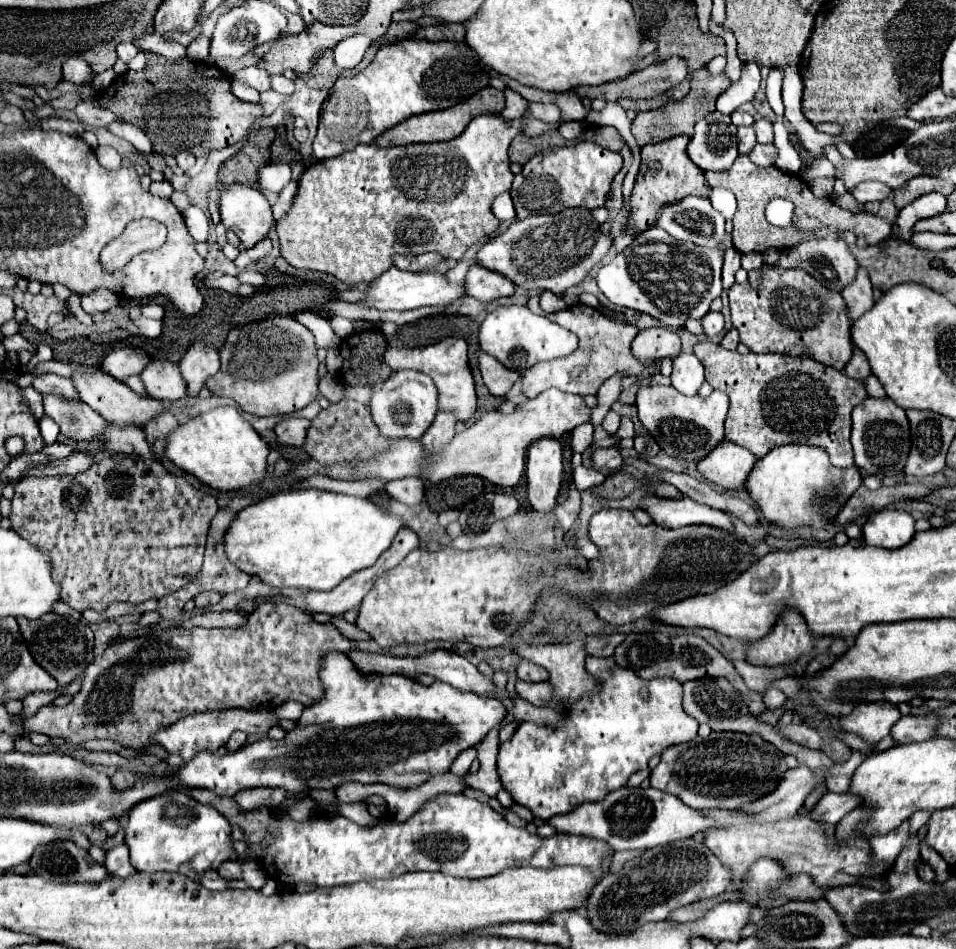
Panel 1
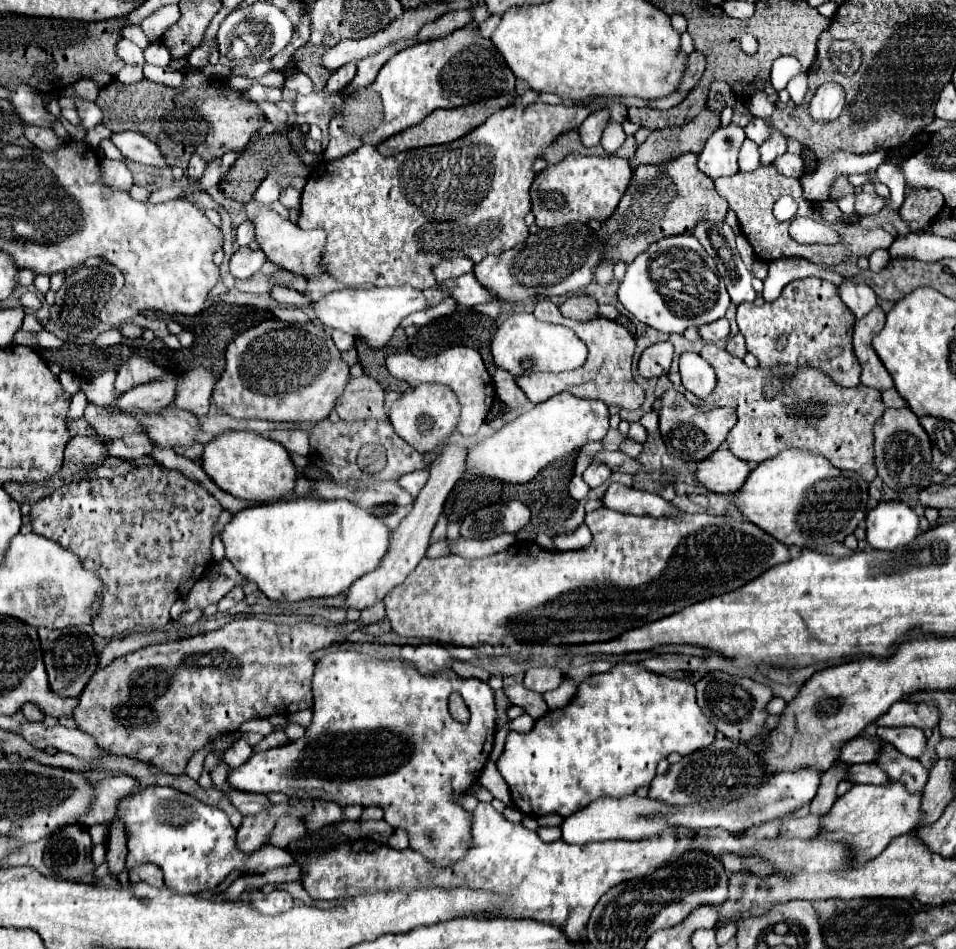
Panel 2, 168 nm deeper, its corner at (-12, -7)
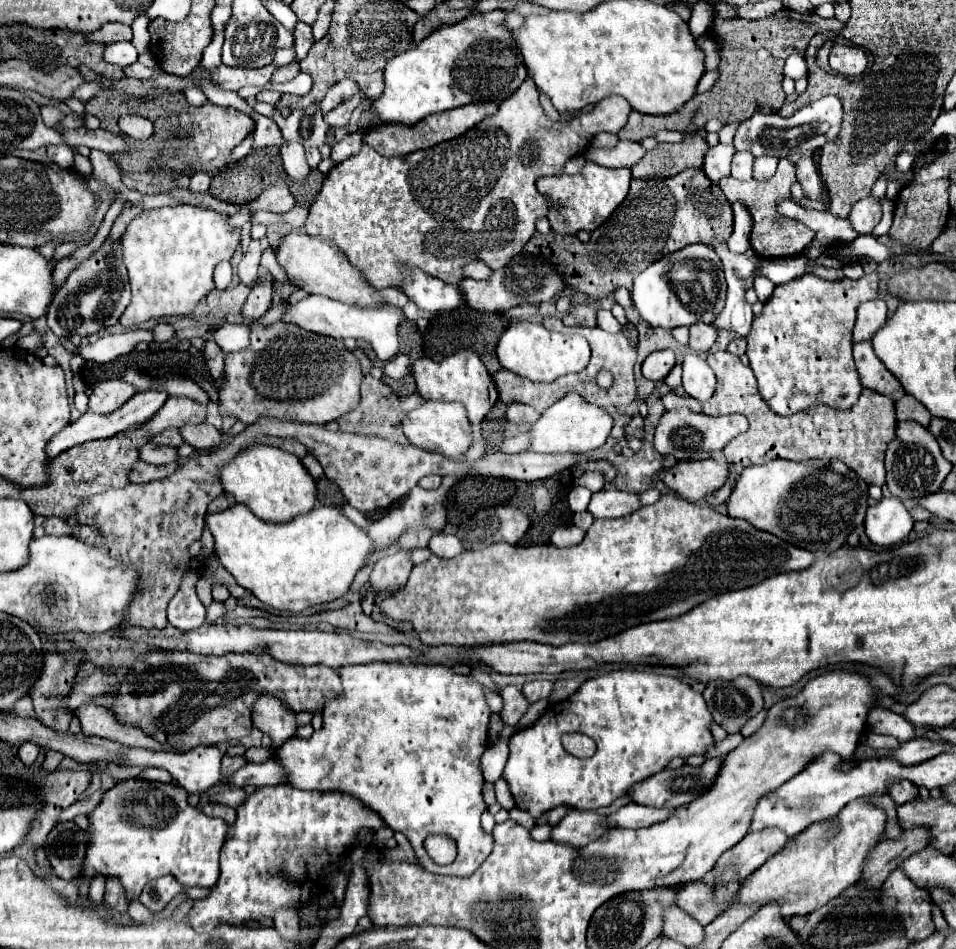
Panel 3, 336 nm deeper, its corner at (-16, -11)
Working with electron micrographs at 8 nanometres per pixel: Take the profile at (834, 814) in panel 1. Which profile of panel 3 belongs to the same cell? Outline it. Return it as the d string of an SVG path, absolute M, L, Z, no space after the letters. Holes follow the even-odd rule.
M776 827L764 829L760 833L748 833L736 847L728 849L718 859L718 863L714 867L716 883L730 881L732 877L736 881L746 879L758 867L762 867L764 861L768 861L772 855L780 853L788 841L790 841L790 837Z

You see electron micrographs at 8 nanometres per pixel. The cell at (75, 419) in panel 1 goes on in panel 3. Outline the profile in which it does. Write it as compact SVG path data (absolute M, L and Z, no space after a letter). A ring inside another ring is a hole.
M146 443L140 449L140 461L144 463L152 463L152 465L166 465L176 461L176 449L168 447L168 445L154 445L154 443Z

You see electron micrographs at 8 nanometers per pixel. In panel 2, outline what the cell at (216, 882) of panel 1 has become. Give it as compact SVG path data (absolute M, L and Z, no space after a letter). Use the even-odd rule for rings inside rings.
M260 889L252 891L252 907L258 909L264 915L278 915L288 911L294 905L294 899L288 891L272 891L272 893L262 893Z

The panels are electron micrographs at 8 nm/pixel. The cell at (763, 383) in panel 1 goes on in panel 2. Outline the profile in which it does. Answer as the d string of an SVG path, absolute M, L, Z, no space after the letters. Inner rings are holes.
M706 343L700 355L714 367L718 383L710 397L702 399L702 403L696 407L700 411L714 407L736 409L738 423L728 433L726 445L738 459L746 459L746 463L756 465L778 455L784 449L794 447L824 455L834 467L856 471L866 481L876 479L872 427L886 411L878 389L866 385L844 389L816 369L798 369L796 377L790 379L788 387L784 387L780 395L766 399L762 395L762 385L768 377L766 371L760 367L746 367L742 359L730 355L724 347L718 347L714 343Z

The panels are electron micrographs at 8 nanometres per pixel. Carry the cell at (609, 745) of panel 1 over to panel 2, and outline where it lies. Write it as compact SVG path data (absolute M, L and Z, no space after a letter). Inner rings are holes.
M618 663L612 669L582 681L574 699L566 707L542 715L532 731L510 731L496 765L510 787L512 803L518 811L532 817L546 813L568 817L600 797L626 797L638 787L648 787L660 759L670 753L688 755L696 749L704 749L714 741L714 735L716 727L712 727L696 703L694 685L656 675L654 671L646 671L632 663Z

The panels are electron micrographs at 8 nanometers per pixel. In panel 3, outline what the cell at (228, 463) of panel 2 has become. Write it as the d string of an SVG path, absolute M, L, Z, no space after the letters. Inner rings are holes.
M252 445L242 449L220 469L224 493L232 495L236 503L250 507L250 511L264 521L288 521L296 515L308 513L316 501L316 481L304 469L300 459L272 445Z

